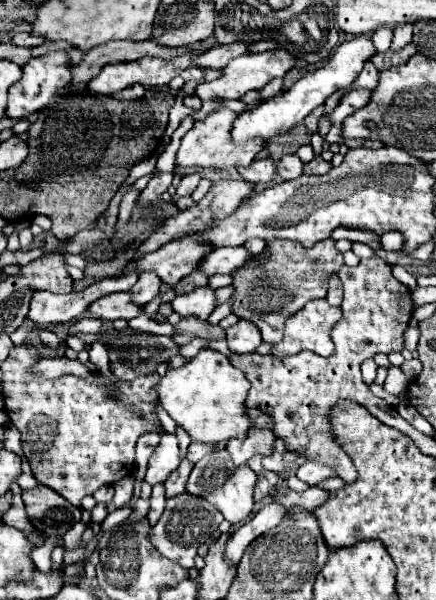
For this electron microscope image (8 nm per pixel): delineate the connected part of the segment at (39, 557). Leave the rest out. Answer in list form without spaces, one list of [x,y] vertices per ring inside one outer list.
[[[45,543],[43,547],[37,547],[31,551],[31,561],[39,571],[49,571],[51,569],[51,543]]]

